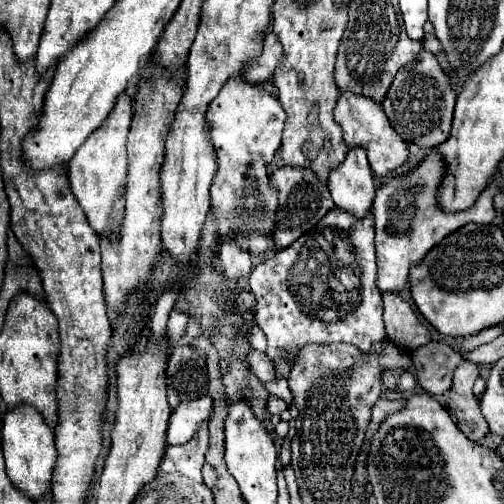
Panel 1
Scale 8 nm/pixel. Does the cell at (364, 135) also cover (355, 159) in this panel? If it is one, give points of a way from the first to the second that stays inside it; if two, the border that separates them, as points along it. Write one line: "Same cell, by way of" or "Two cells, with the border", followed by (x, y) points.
Two cells, with the border (348, 148), (358, 146), (365, 148), (368, 164), (371, 166), (371, 171), (373, 172), (374, 178)

